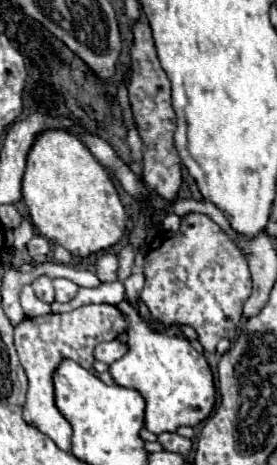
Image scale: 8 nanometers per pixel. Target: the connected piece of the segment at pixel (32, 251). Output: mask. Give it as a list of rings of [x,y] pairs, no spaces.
[[[34,235],[30,241],[28,241],[28,255],[30,257],[36,257],[36,255],[46,255],[46,253],[50,253],[50,241],[46,239],[46,237],[42,237],[42,235]]]

